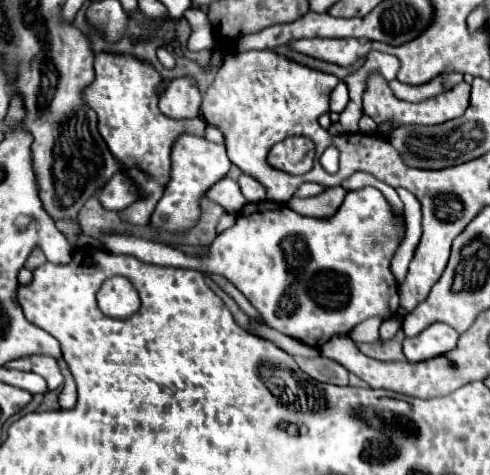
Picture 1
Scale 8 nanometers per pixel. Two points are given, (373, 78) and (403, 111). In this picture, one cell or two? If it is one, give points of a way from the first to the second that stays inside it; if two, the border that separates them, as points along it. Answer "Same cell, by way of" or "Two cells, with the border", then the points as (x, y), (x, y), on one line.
Same cell, by way of (386, 92), (398, 107)

